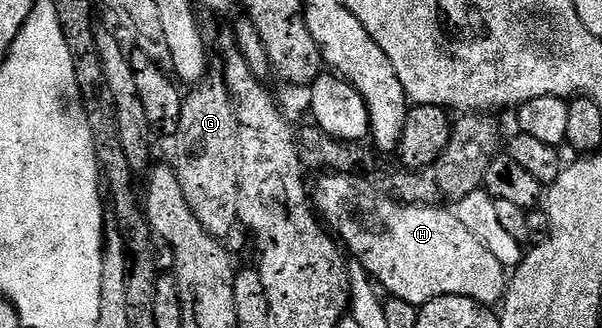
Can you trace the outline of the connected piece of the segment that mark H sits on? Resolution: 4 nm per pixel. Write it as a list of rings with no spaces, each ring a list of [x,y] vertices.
[[[328,172],[317,178],[320,179],[316,182],[316,190],[314,186],[315,213],[343,243],[347,253],[367,272],[369,278],[379,283],[385,291],[388,289],[387,293],[391,297],[406,300],[417,308],[444,294],[473,298],[480,305],[489,308],[503,303],[509,280],[506,267],[498,264],[497,258],[482,245],[482,240],[475,238],[451,209],[443,205],[417,206],[398,202],[385,196],[380,190],[371,190],[360,176]]]

